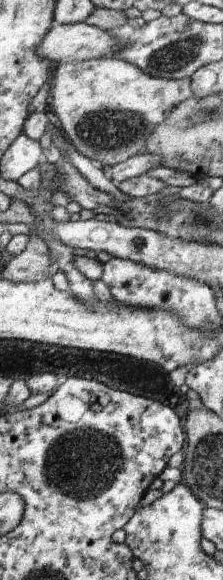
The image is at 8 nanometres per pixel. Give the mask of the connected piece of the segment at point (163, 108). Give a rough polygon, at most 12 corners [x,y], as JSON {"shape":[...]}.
{"shape":[[60,63],[48,111],[106,169],[143,154],[191,78]]}

